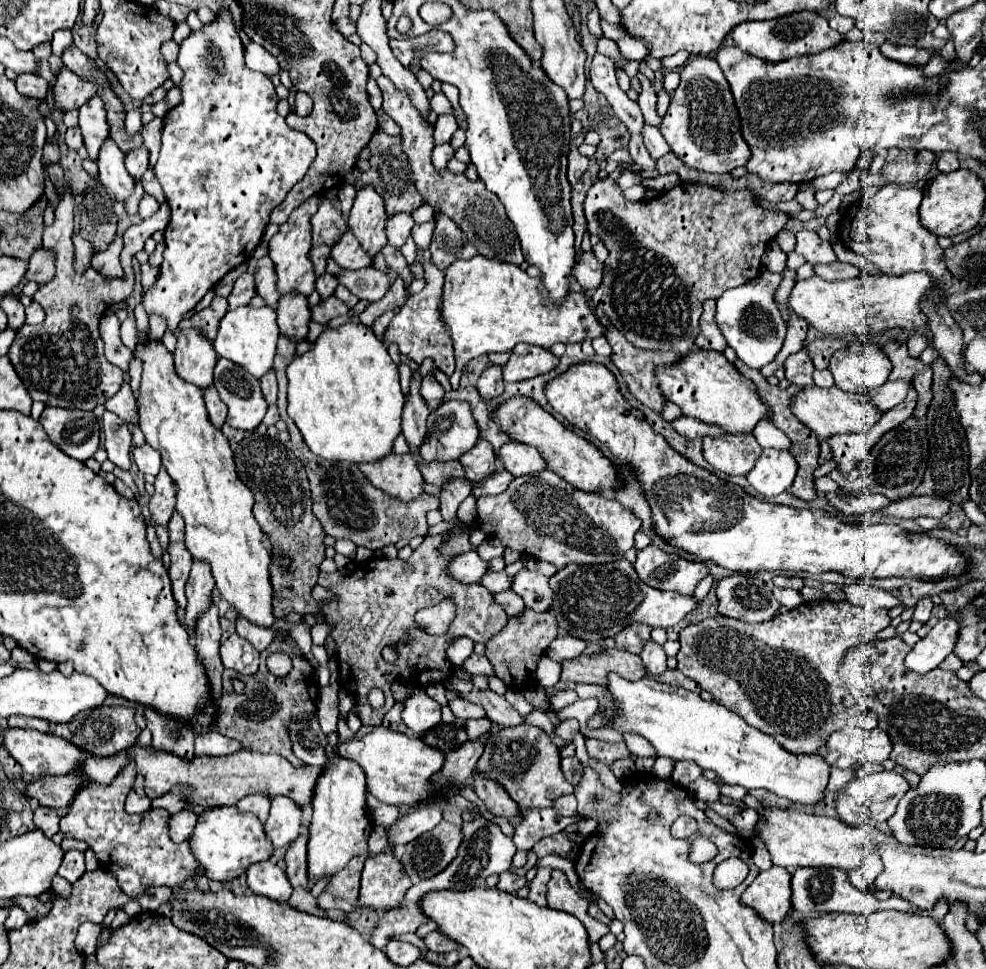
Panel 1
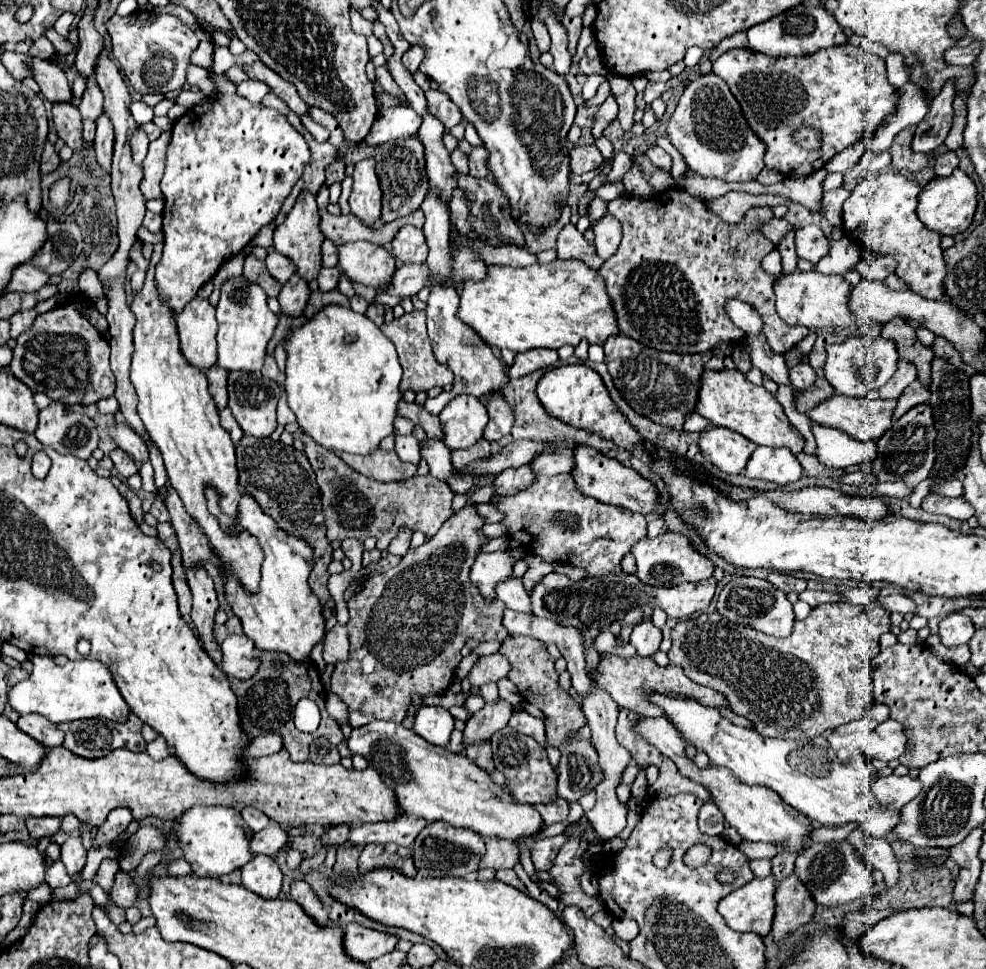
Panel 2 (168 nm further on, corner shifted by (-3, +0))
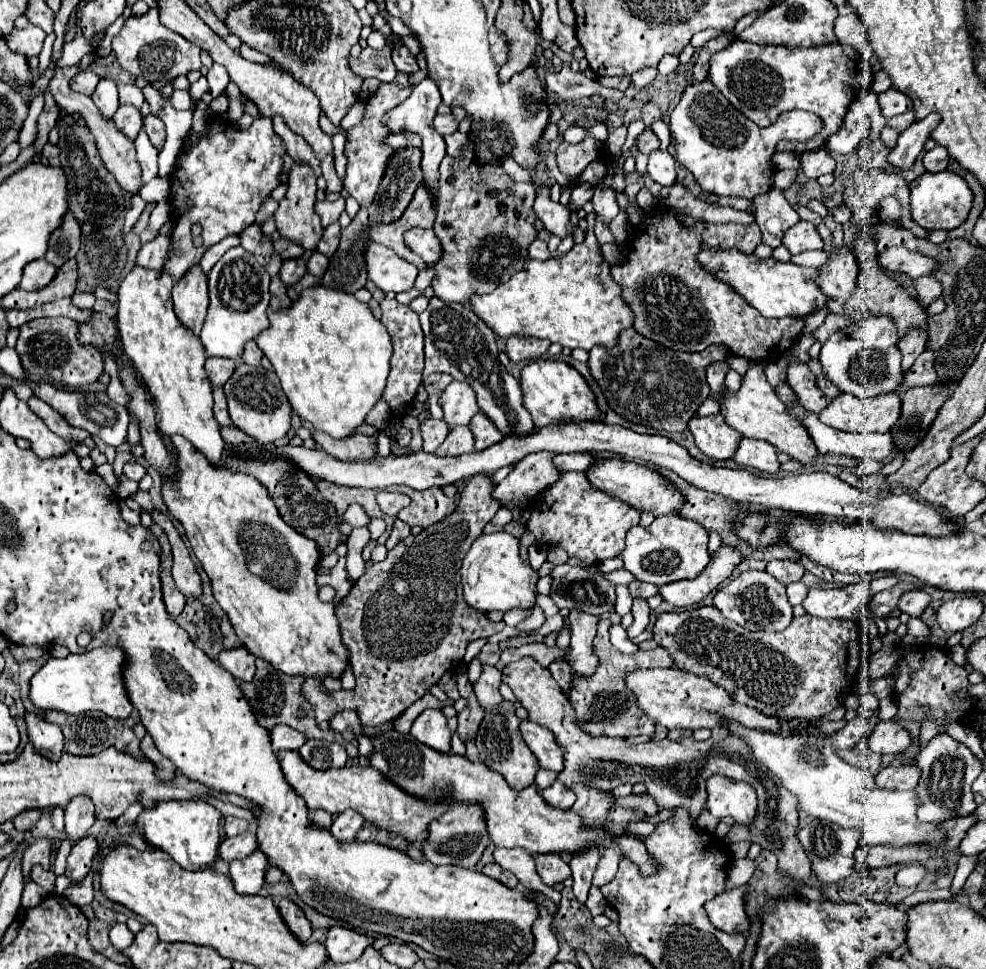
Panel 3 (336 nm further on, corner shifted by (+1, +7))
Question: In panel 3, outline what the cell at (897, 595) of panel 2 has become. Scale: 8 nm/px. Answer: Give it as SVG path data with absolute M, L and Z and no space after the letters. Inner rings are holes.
M914 590L914 592L908 592L904 594L904 598L900 598L898 602L898 608L910 616L922 616L924 610L930 606L932 598L928 592L924 590Z

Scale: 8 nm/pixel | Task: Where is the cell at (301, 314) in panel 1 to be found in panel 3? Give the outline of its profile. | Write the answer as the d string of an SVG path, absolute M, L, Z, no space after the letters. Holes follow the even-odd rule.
M294 258L294 260L286 260L280 268L280 278L286 286L296 284L302 276L306 274L306 262L304 258Z

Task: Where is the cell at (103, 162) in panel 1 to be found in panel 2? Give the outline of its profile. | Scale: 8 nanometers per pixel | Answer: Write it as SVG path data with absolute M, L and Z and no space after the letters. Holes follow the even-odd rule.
M102 115L96 123L96 139L94 139L94 151L96 151L96 161L98 165L110 173L110 163L114 157L114 131L112 123L106 115Z

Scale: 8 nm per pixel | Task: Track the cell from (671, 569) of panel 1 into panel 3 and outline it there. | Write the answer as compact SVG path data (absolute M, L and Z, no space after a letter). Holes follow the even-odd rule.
M678 514L658 516L650 526L634 526L626 534L626 548L622 552L624 568L634 574L636 580L652 582L656 586L696 578L710 562L708 532L694 520L686 520Z

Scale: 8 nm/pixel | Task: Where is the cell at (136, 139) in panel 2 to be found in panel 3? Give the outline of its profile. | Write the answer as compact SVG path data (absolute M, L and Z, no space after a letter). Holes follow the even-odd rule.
M122 104L118 108L118 112L112 116L112 122L118 126L118 130L122 130L130 140L136 140L138 136L138 130L140 130L140 124L142 124L142 118L140 118L140 112L136 106L132 104Z

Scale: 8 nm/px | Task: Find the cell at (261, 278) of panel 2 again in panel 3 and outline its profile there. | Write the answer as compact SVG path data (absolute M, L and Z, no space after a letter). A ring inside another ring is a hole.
M250 224L246 230L242 230L240 234L240 240L242 240L242 246L254 254L254 258L266 268L266 272L270 276L278 274L280 272L280 266L282 266L282 258L278 256L278 252L274 252L274 246L272 246L272 238L262 234L262 228L260 224Z

